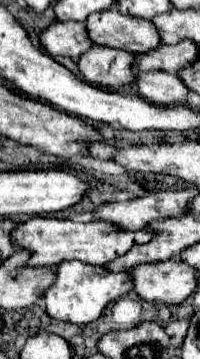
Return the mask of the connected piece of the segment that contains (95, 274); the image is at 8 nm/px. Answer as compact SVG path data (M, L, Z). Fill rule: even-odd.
M63 261L55 269L55 281L51 287L47 287L47 291L43 291L41 303L45 305L47 315L53 319L69 323L91 323L111 301L127 295L129 291L133 291L129 273L111 273L103 267L87 265L81 261Z

